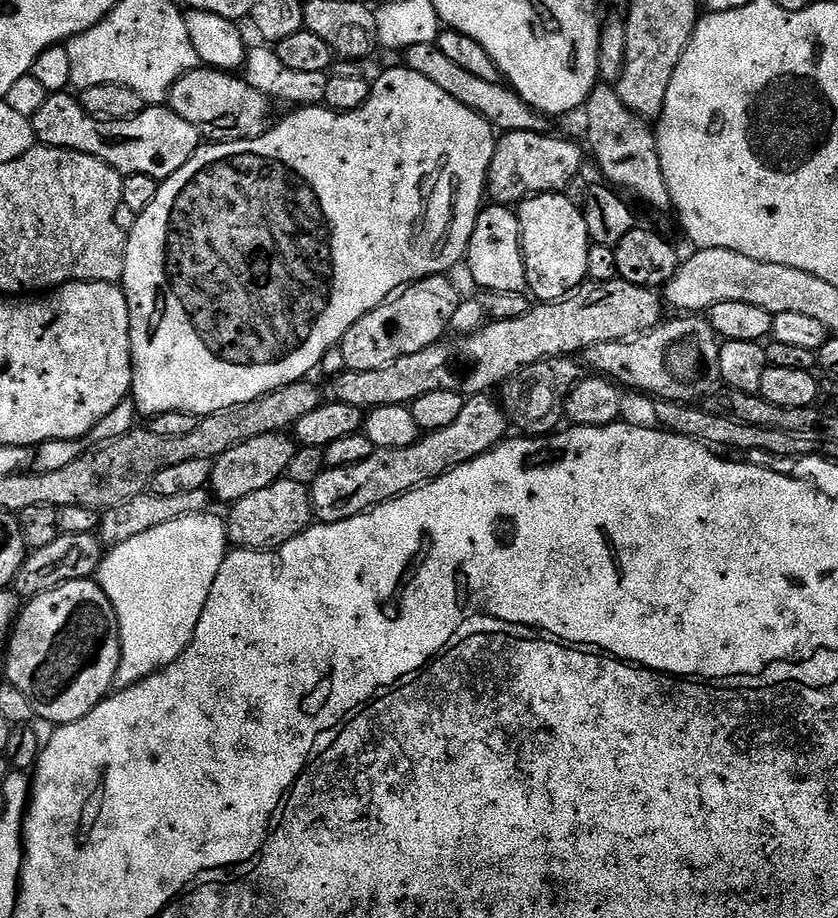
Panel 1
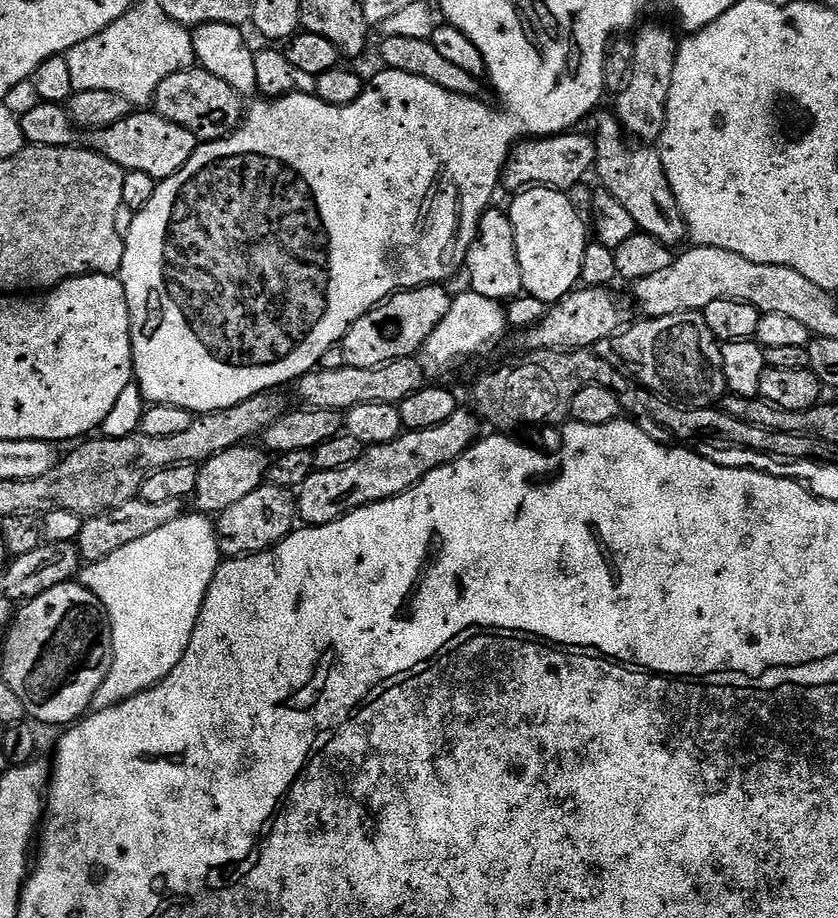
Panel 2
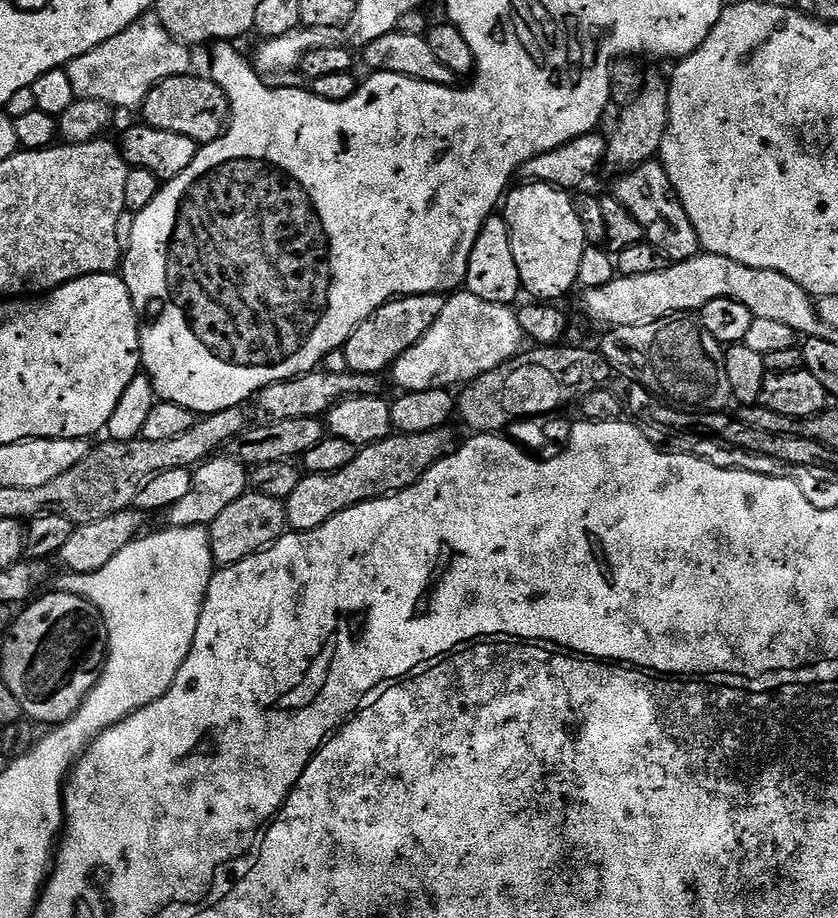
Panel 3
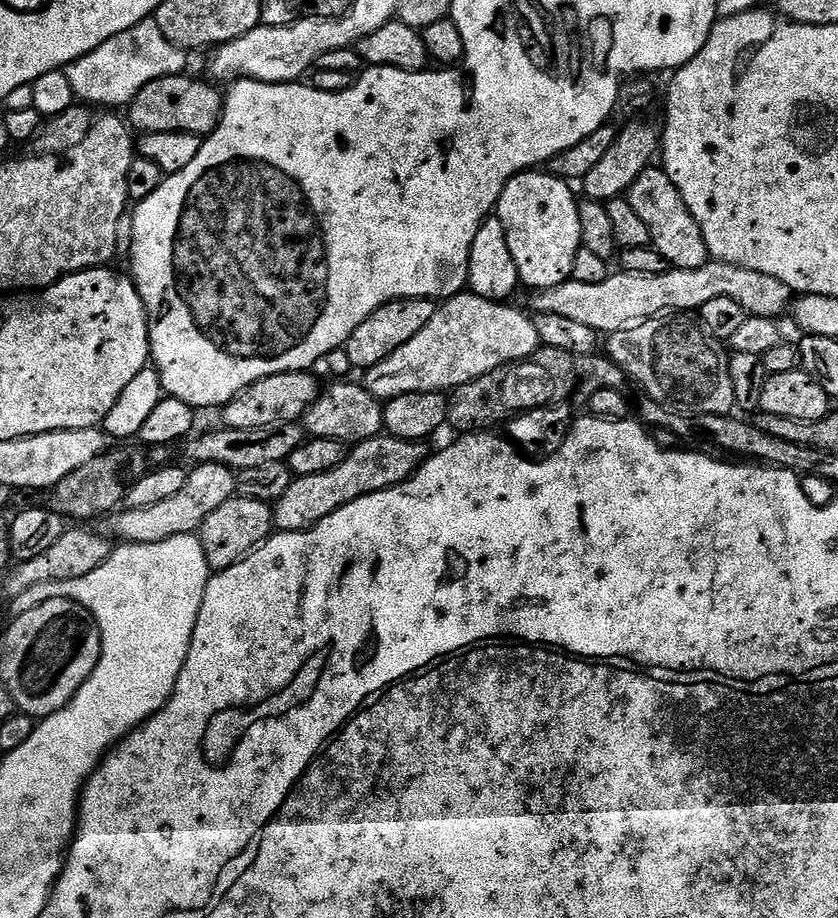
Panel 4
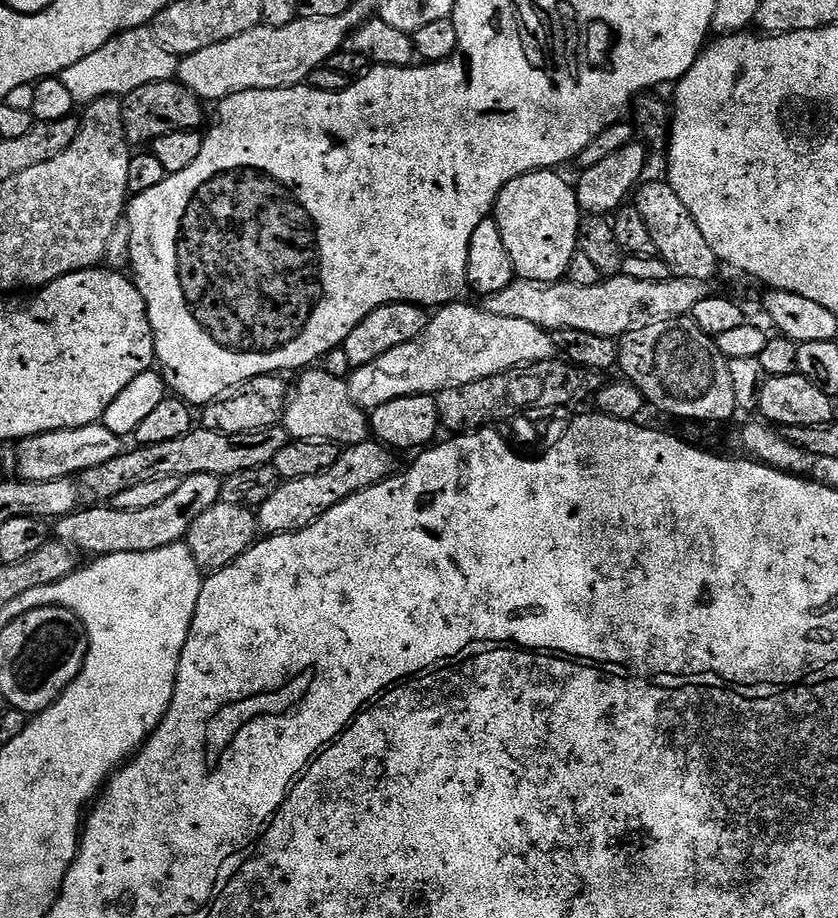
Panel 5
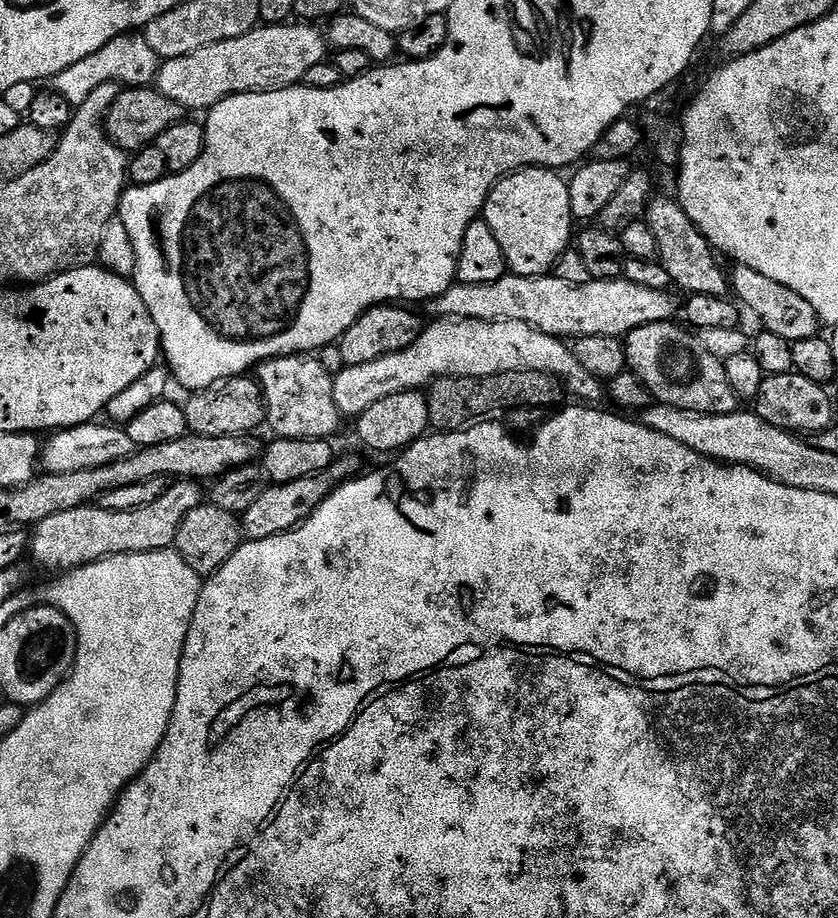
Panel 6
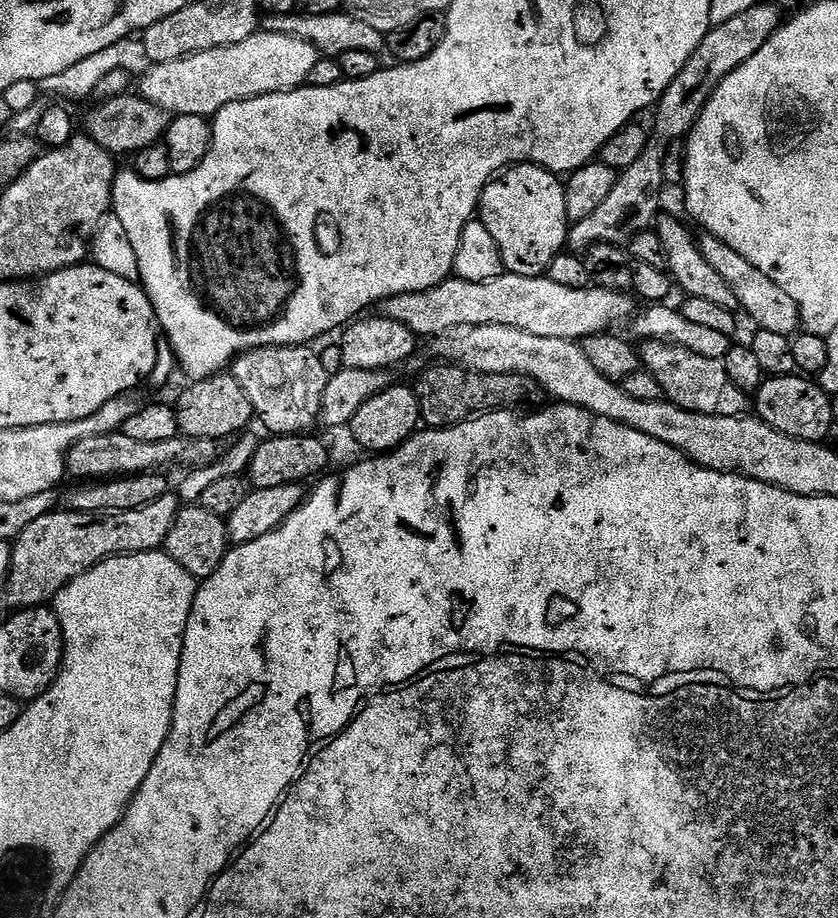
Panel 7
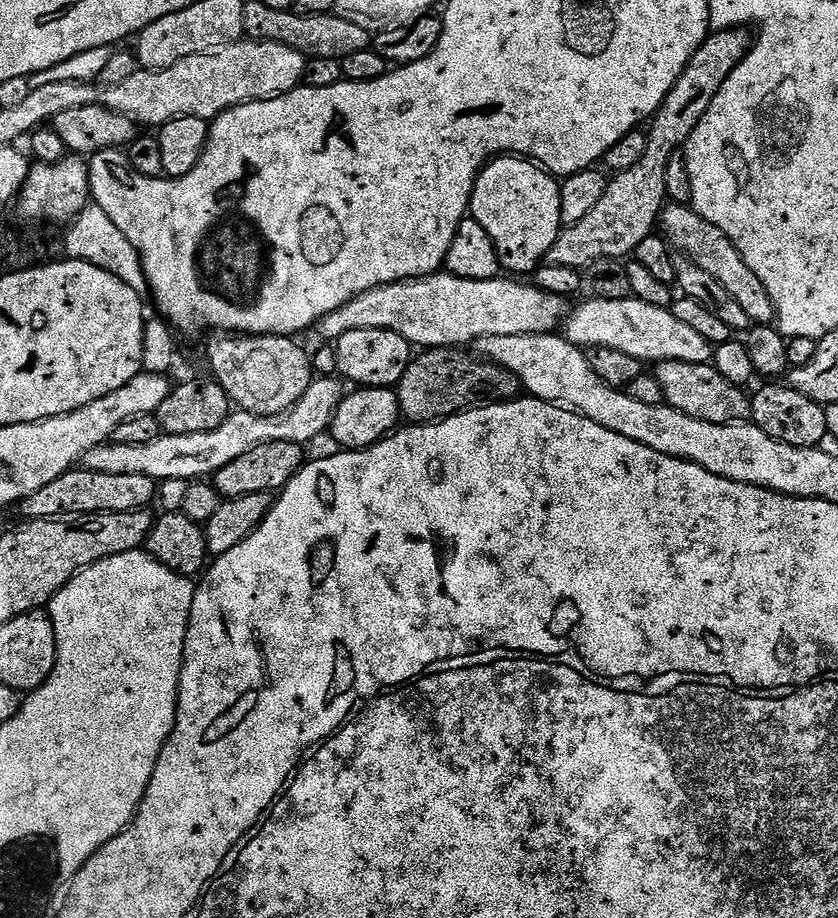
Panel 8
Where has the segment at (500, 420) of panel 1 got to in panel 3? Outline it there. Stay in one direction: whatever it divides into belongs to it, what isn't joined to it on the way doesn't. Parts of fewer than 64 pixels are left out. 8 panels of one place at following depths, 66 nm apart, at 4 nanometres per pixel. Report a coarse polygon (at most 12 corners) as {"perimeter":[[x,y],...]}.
{"perimeter":[[448,430],[391,434],[334,474],[301,475],[284,506],[309,532],[414,486],[453,447]]}

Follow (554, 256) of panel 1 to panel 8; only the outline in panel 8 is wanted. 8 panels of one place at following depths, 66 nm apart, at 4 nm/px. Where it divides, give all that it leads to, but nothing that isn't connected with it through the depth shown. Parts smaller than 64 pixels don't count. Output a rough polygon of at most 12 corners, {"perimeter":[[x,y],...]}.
{"perimeter":[[489,160],[471,219],[508,274],[535,273],[562,227],[557,177]]}

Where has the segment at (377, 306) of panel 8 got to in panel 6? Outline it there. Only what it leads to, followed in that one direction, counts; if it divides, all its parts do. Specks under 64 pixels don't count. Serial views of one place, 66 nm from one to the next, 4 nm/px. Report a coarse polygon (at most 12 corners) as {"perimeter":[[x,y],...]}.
{"perimeter":[[555,274],[452,285],[440,318],[625,337],[672,320],[671,291]]}

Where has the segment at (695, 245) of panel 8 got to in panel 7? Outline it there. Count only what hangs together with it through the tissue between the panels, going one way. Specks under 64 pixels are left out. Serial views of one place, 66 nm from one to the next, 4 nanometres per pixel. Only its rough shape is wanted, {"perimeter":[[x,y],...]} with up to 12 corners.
{"perimeter":[[701,235],[706,262],[734,290],[757,329],[789,338],[800,309],[717,236]]}

